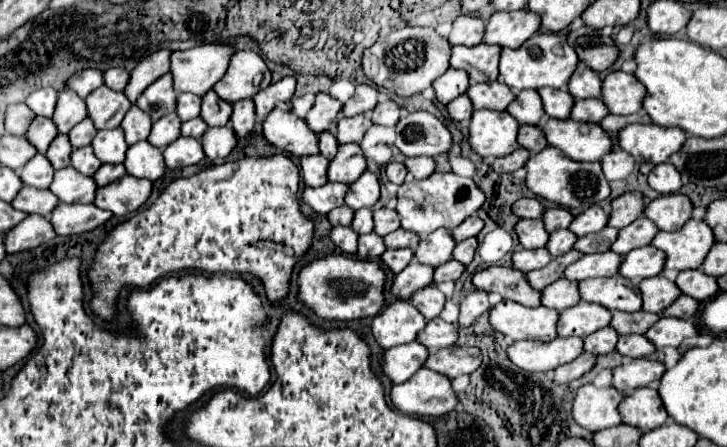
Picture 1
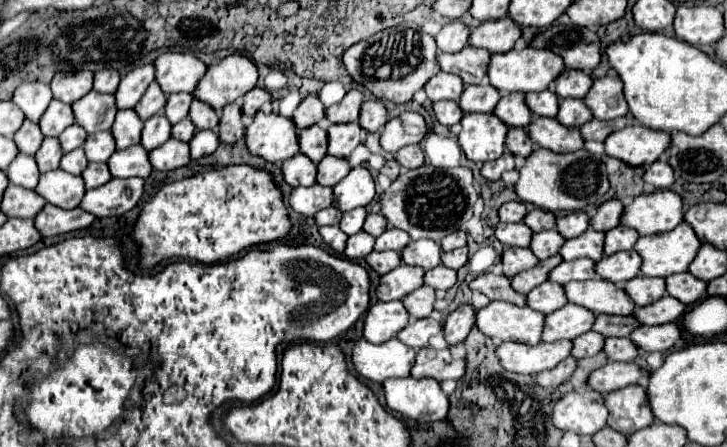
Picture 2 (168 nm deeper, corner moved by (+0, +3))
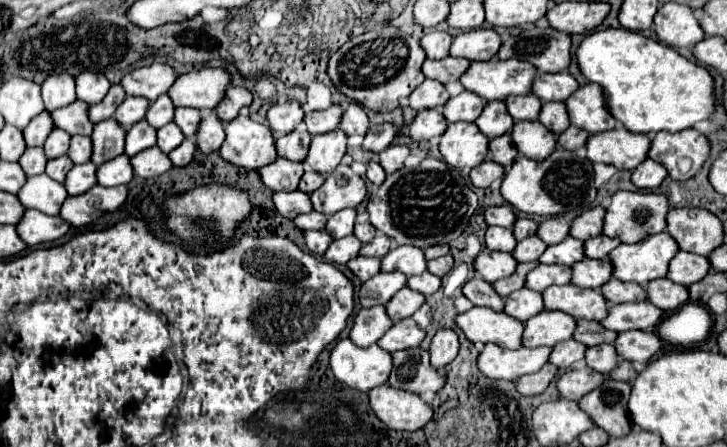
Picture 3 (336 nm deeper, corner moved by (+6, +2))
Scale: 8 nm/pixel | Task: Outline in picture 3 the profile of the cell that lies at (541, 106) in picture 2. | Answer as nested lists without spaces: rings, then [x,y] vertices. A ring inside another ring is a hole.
[[[534,94],[506,98],[506,106],[514,120],[538,120],[538,114],[542,110],[542,102],[540,98],[534,98]]]

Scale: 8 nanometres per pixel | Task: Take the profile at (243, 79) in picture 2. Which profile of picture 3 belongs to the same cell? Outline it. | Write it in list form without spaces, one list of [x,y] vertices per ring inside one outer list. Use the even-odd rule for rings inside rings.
[[[200,68],[200,70],[192,70],[188,74],[178,76],[178,80],[174,82],[168,96],[174,100],[174,106],[214,110],[218,106],[218,102],[222,102],[222,98],[226,96],[226,88],[230,86],[230,82],[232,82],[232,76],[226,68]]]

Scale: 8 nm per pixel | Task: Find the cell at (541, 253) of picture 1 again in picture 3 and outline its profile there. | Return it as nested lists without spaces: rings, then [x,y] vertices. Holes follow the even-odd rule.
[[[486,250],[486,252],[478,254],[478,258],[474,262],[476,272],[490,284],[514,274],[516,266],[518,266],[518,262],[514,260],[514,256],[510,252],[494,252],[494,250]]]

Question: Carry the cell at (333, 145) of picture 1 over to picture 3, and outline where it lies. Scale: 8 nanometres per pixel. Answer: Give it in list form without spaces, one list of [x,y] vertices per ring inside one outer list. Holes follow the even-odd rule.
[[[294,130],[282,138],[276,140],[278,156],[288,158],[294,162],[304,162],[306,154],[310,150],[310,134],[306,130]]]

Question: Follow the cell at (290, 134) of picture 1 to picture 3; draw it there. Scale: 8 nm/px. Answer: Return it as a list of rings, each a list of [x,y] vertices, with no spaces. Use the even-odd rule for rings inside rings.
[[[238,116],[226,124],[226,140],[218,152],[228,162],[252,170],[268,166],[278,158],[270,128],[254,122],[250,116]]]

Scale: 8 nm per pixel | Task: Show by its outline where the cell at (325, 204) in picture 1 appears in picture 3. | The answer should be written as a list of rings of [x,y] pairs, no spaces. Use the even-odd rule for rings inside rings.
[[[294,190],[294,192],[276,192],[274,194],[274,206],[276,210],[294,220],[298,214],[310,212],[312,210],[312,202],[310,202],[310,194],[302,192],[302,190]]]

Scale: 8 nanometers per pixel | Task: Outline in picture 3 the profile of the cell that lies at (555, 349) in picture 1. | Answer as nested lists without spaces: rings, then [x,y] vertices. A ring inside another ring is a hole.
[[[486,344],[478,356],[478,368],[484,376],[494,380],[518,380],[520,376],[538,372],[550,360],[552,348],[518,348],[508,350],[496,344]]]

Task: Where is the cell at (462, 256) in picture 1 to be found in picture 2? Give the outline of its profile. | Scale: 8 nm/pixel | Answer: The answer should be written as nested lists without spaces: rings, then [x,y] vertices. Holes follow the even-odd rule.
[[[466,247],[442,253],[442,263],[450,269],[460,269],[460,267],[466,265],[466,261],[468,261],[468,249]]]

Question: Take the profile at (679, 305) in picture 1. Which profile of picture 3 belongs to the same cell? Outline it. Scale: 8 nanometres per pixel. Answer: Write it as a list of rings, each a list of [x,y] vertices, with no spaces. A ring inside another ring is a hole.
[[[636,302],[636,304],[618,304],[610,308],[610,314],[602,320],[602,326],[614,332],[624,330],[654,330],[664,312],[650,302]]]

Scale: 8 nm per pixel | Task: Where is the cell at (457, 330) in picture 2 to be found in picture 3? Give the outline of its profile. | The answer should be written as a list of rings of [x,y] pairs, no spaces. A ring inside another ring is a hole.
[[[440,328],[430,344],[430,362],[436,368],[444,368],[458,354],[458,334],[450,328]]]

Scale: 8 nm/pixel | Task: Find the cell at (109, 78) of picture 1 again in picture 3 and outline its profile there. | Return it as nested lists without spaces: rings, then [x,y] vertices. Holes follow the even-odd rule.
[[[82,72],[76,78],[76,94],[80,100],[88,104],[98,104],[110,88],[110,82],[104,74],[94,74],[94,72]]]

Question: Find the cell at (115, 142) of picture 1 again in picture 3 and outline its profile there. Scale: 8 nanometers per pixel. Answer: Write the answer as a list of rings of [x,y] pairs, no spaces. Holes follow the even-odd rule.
[[[72,136],[68,156],[72,158],[74,164],[90,162],[90,158],[92,158],[92,138],[90,136]]]

